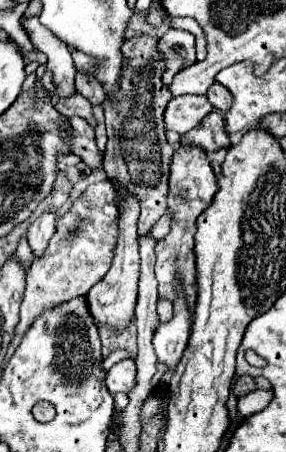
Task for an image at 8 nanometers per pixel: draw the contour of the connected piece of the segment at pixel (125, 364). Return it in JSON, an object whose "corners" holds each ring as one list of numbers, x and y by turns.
{"corners":[[121,360,109,368,109,374,105,378,105,386,109,388,111,394,117,394,117,392,129,394,135,386,135,378,137,378,135,362,133,360]]}

